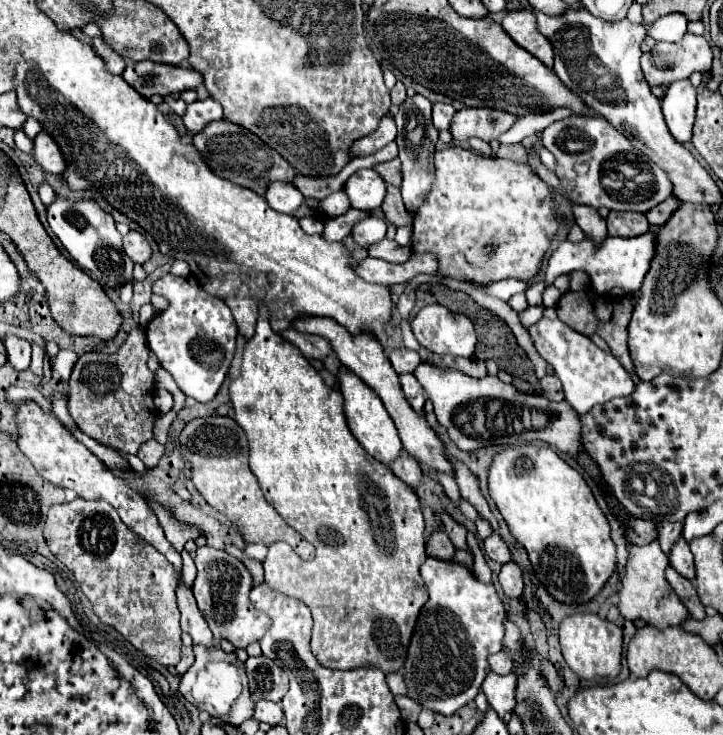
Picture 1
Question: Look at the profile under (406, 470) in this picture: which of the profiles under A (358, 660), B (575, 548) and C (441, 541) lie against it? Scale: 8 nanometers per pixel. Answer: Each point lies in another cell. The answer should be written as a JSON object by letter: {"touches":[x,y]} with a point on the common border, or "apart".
{"A":{"touches":[401,480]},"B":"apart","C":"apart"}

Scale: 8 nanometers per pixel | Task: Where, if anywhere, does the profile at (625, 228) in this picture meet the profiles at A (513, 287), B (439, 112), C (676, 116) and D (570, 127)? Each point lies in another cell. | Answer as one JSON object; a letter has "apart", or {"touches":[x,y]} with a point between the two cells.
{"A":"apart","B":"apart","C":"apart","D":{"touches":[627,210]}}

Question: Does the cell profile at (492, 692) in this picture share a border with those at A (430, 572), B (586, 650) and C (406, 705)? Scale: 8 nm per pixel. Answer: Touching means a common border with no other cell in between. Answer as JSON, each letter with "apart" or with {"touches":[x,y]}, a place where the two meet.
{"A":{"touches":[484,680]},"B":"apart","C":"apart"}

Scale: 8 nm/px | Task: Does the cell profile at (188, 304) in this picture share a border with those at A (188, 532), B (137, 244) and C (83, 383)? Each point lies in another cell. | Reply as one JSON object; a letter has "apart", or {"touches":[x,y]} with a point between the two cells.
{"A":"apart","B":"apart","C":{"touches":[145,340]}}

